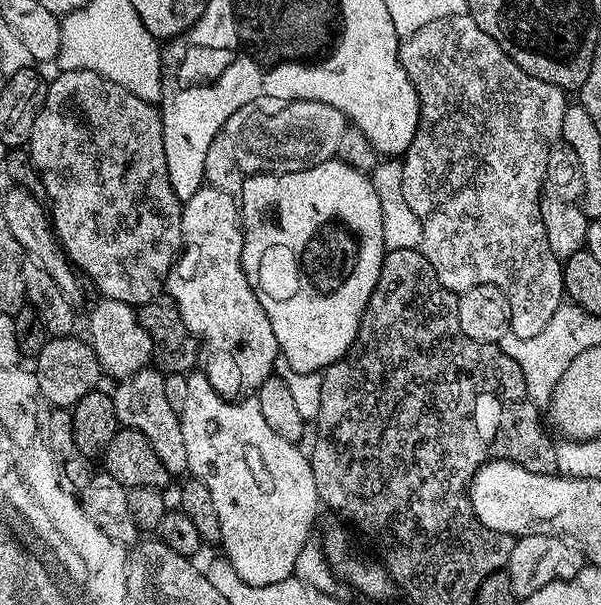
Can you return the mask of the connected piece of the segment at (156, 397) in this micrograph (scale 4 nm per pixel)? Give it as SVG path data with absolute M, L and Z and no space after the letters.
M148 366L129 379L118 381L113 388L113 406L120 425L136 428L141 434L145 434L145 438L149 438L149 446L153 446L157 458L161 458L165 470L169 470L172 477L179 478L188 471L185 438L181 434L178 412L175 412L165 399L163 378L164 373L154 366Z

